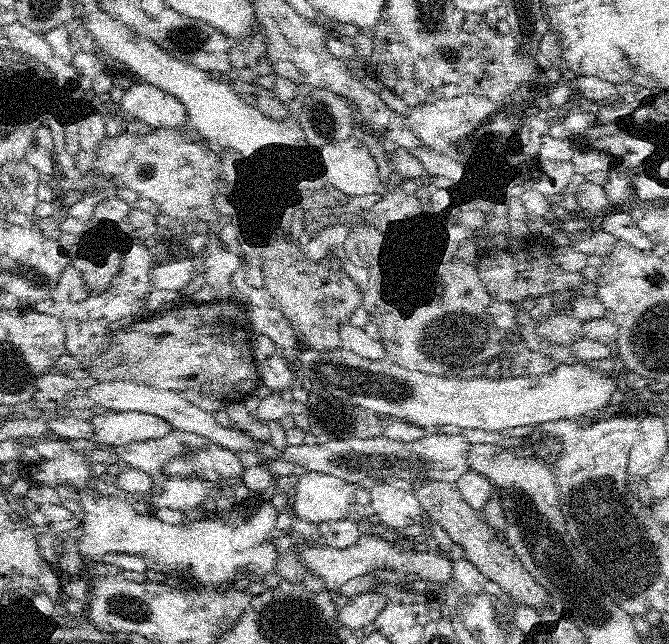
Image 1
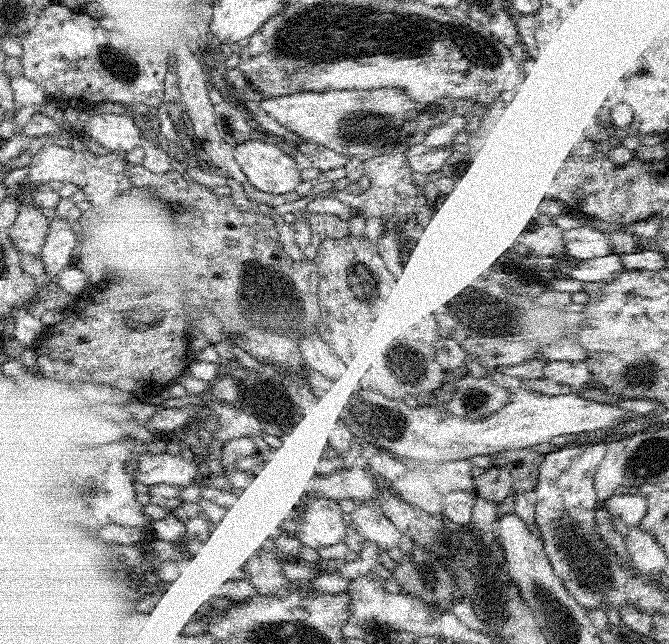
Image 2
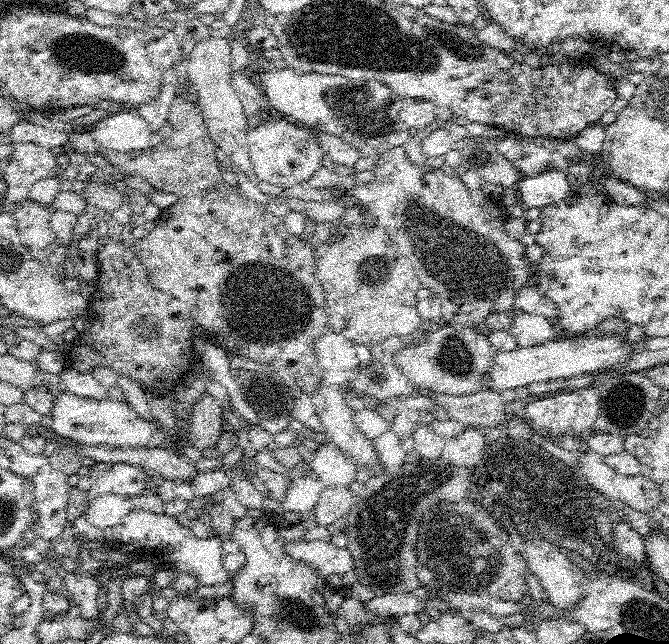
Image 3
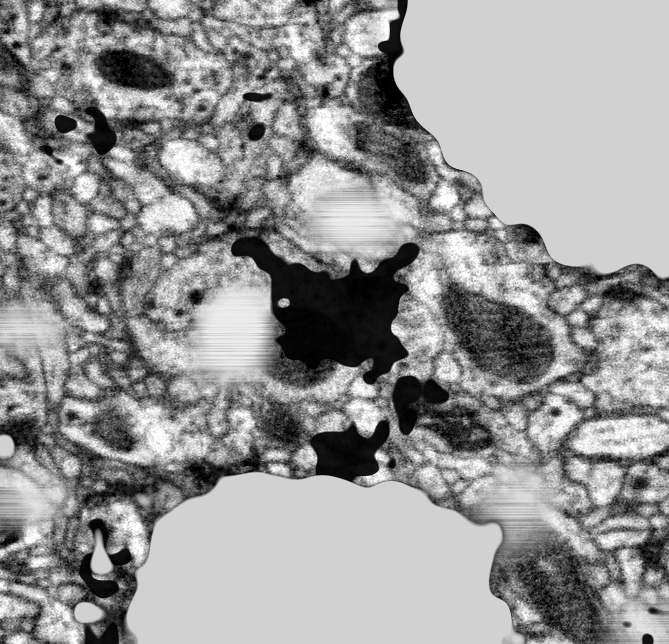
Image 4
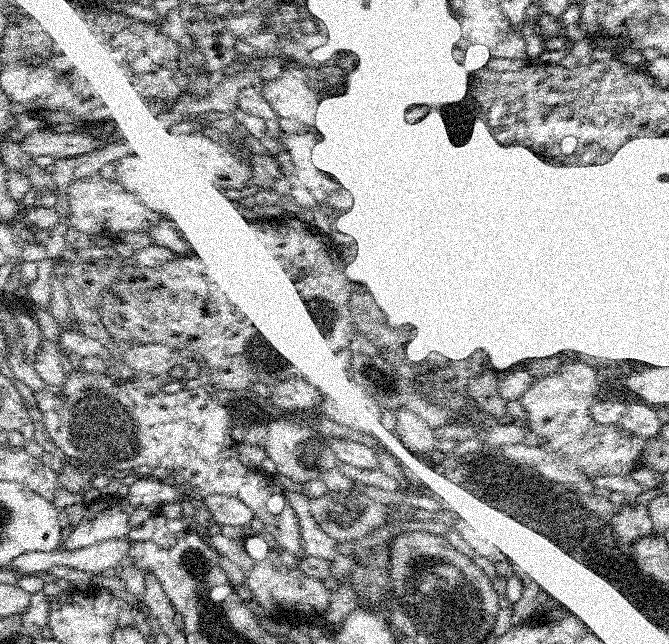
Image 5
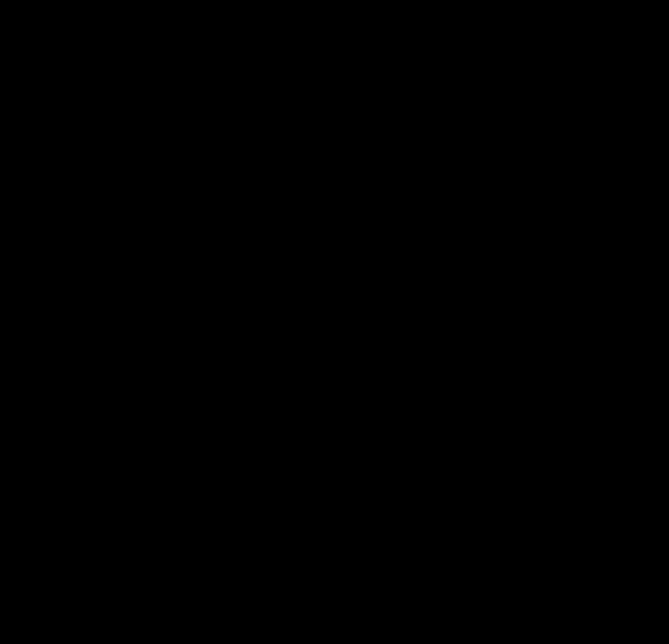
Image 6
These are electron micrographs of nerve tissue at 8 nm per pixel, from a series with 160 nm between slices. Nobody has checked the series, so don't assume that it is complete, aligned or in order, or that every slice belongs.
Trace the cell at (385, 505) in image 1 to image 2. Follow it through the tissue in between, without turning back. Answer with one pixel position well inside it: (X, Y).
(373, 525)

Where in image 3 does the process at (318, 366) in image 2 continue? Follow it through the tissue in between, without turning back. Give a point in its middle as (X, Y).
(336, 352)

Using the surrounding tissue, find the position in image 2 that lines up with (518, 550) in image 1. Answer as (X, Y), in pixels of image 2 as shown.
(506, 587)

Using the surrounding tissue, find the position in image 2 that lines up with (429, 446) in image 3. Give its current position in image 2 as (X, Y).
(455, 494)

